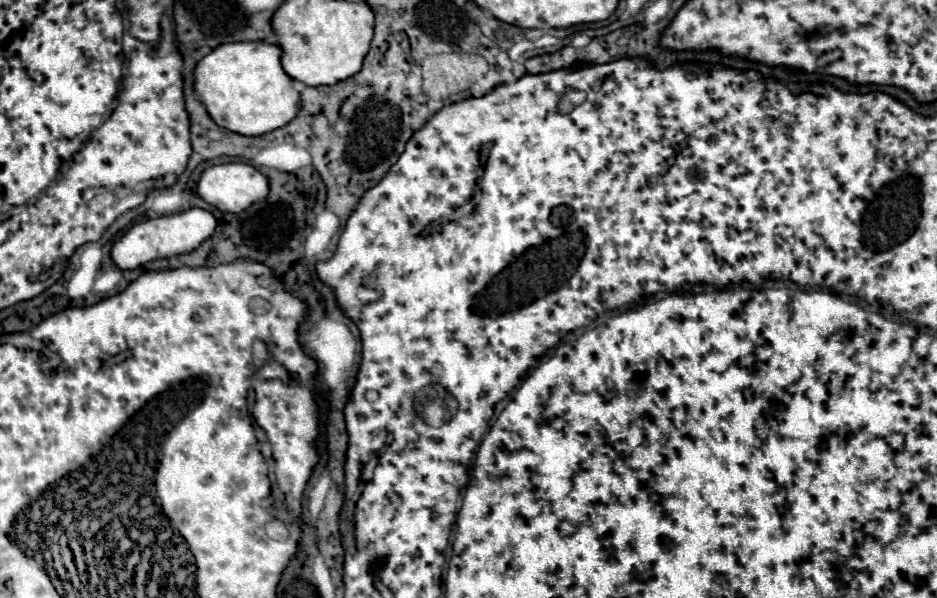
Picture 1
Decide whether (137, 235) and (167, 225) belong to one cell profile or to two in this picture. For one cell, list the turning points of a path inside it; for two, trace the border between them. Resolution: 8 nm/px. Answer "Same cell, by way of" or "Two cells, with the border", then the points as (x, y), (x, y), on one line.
Same cell, by way of (160, 223)

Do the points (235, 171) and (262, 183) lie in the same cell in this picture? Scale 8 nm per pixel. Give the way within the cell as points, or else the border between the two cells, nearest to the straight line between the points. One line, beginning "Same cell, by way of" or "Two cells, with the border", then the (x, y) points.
Same cell, by way of (253, 183)

